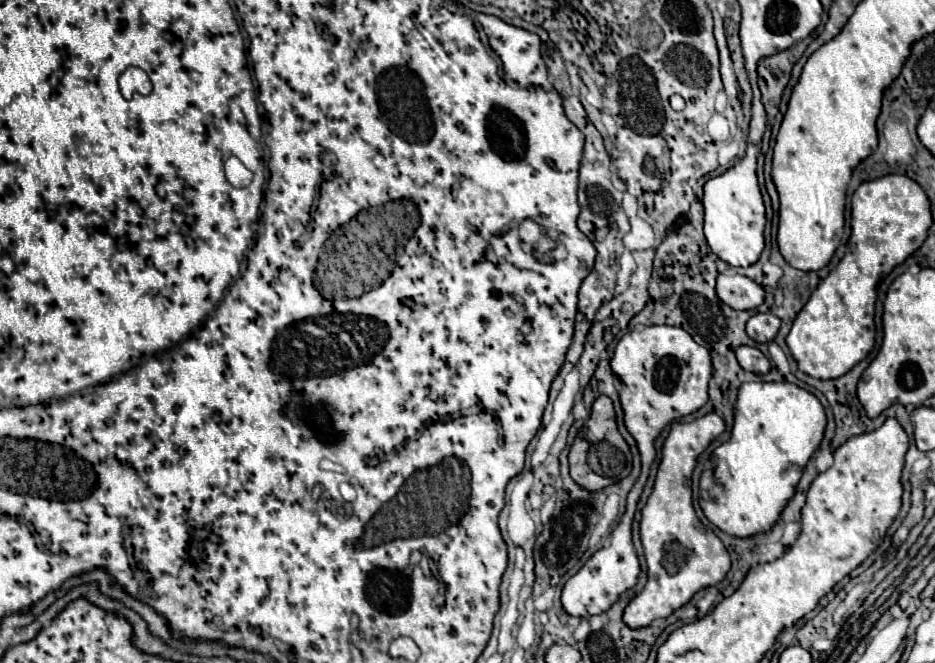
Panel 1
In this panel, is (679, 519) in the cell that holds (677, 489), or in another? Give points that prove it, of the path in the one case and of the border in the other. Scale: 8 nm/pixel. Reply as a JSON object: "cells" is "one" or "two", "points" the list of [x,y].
{"cells":"one","points":[[672,505]]}

